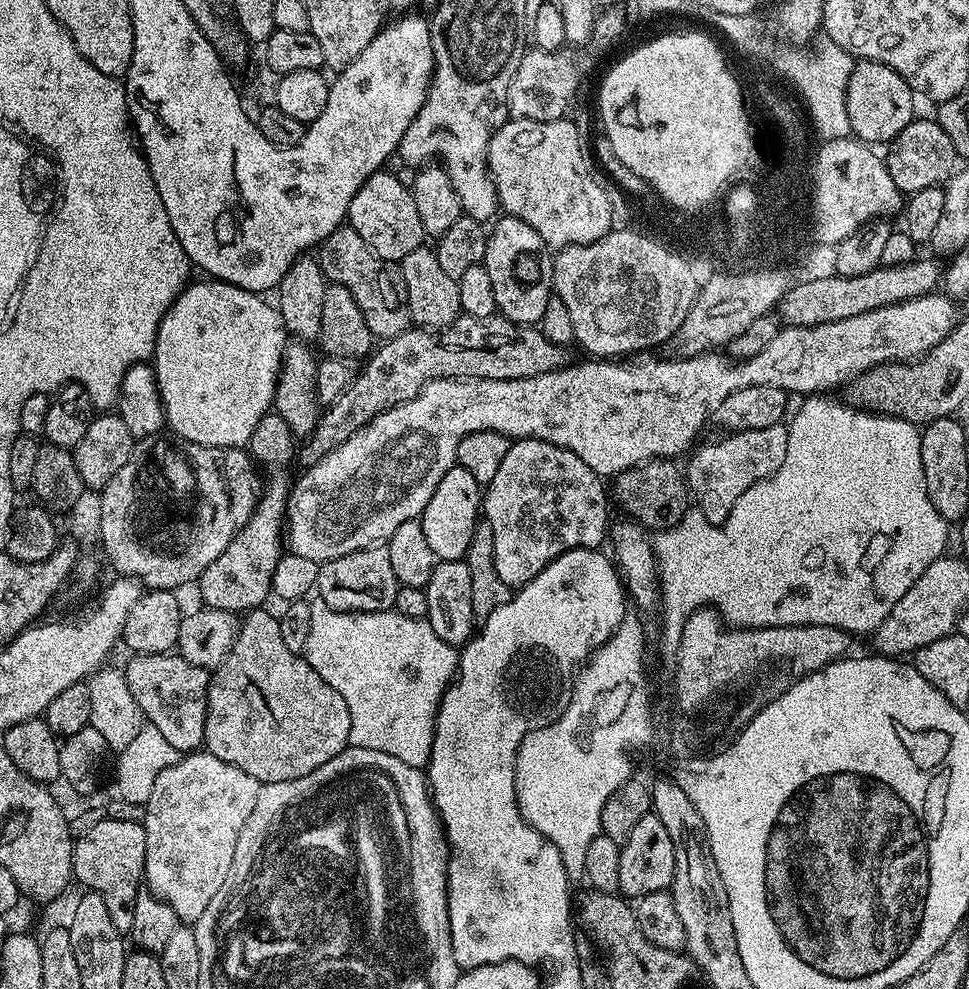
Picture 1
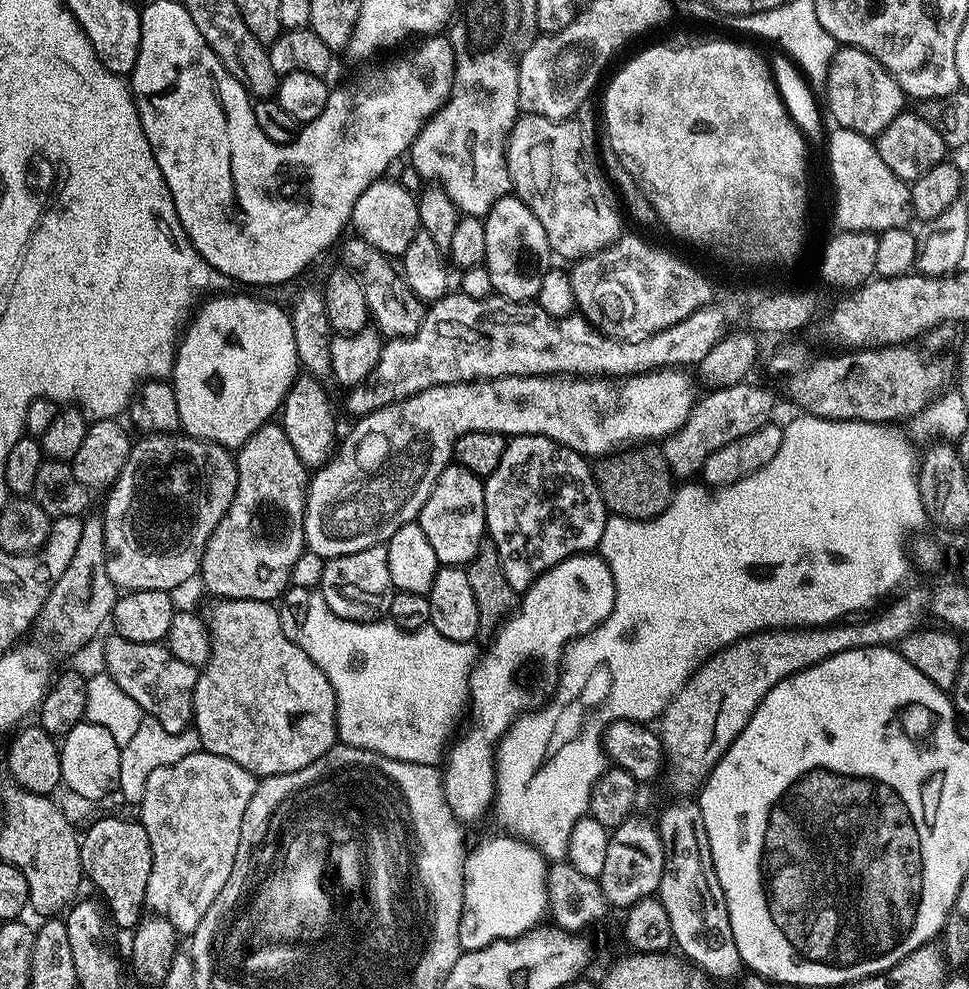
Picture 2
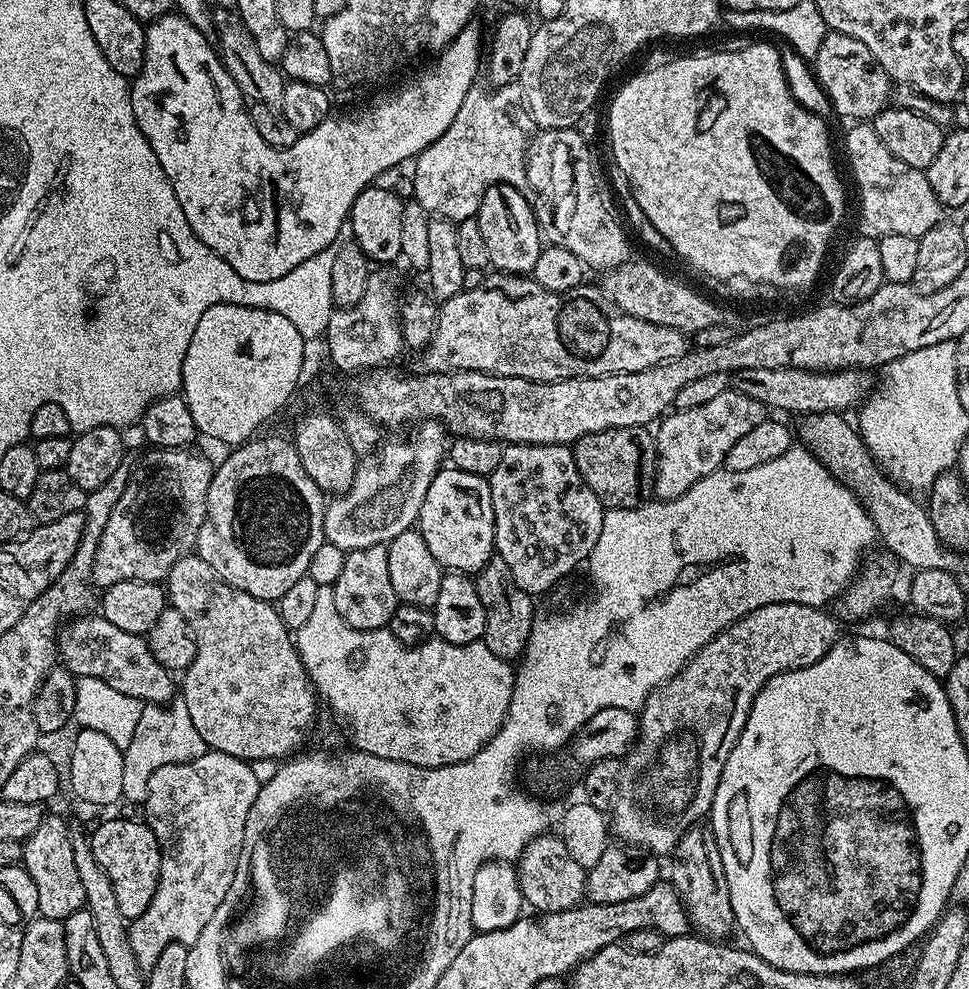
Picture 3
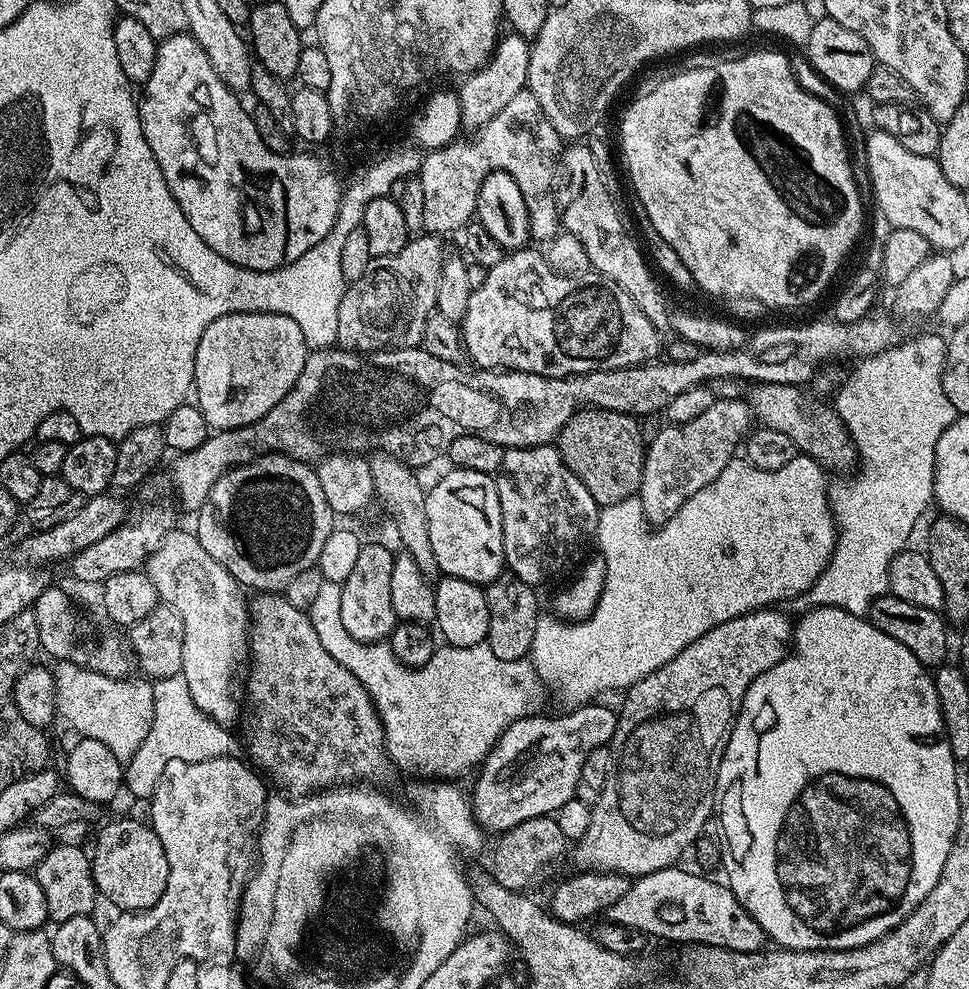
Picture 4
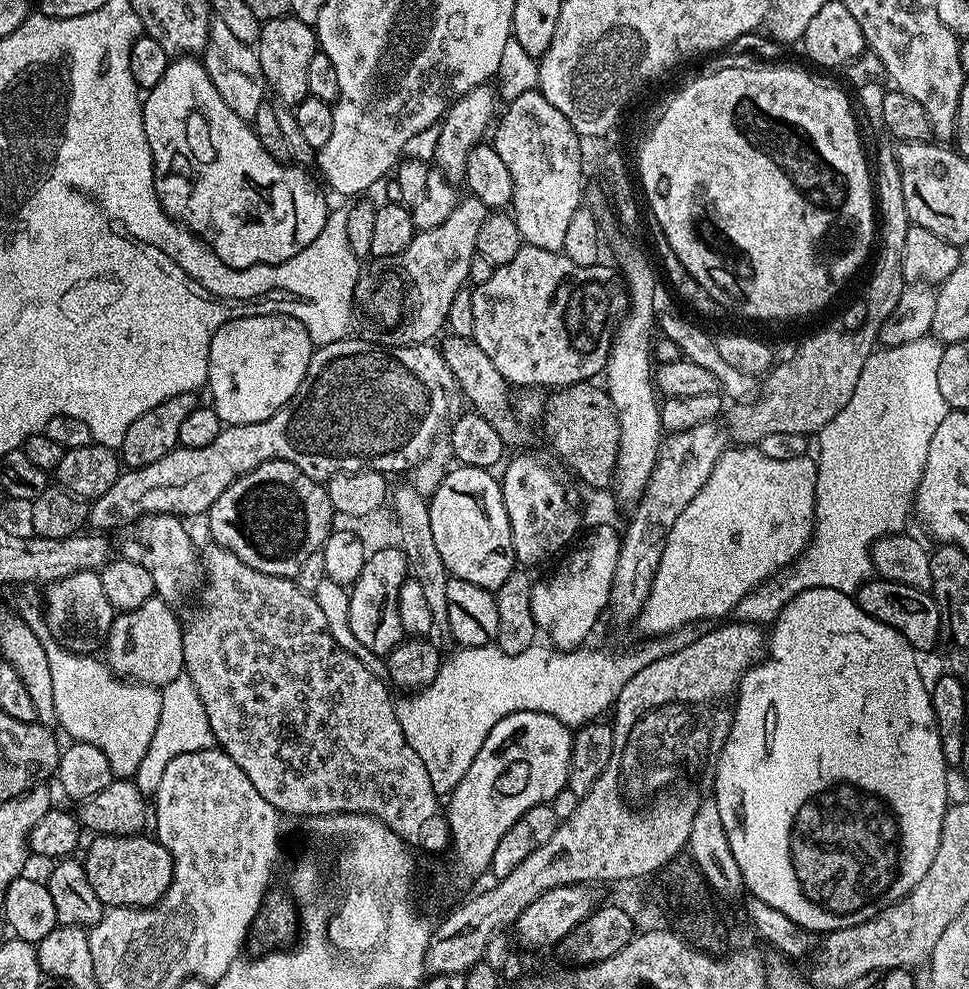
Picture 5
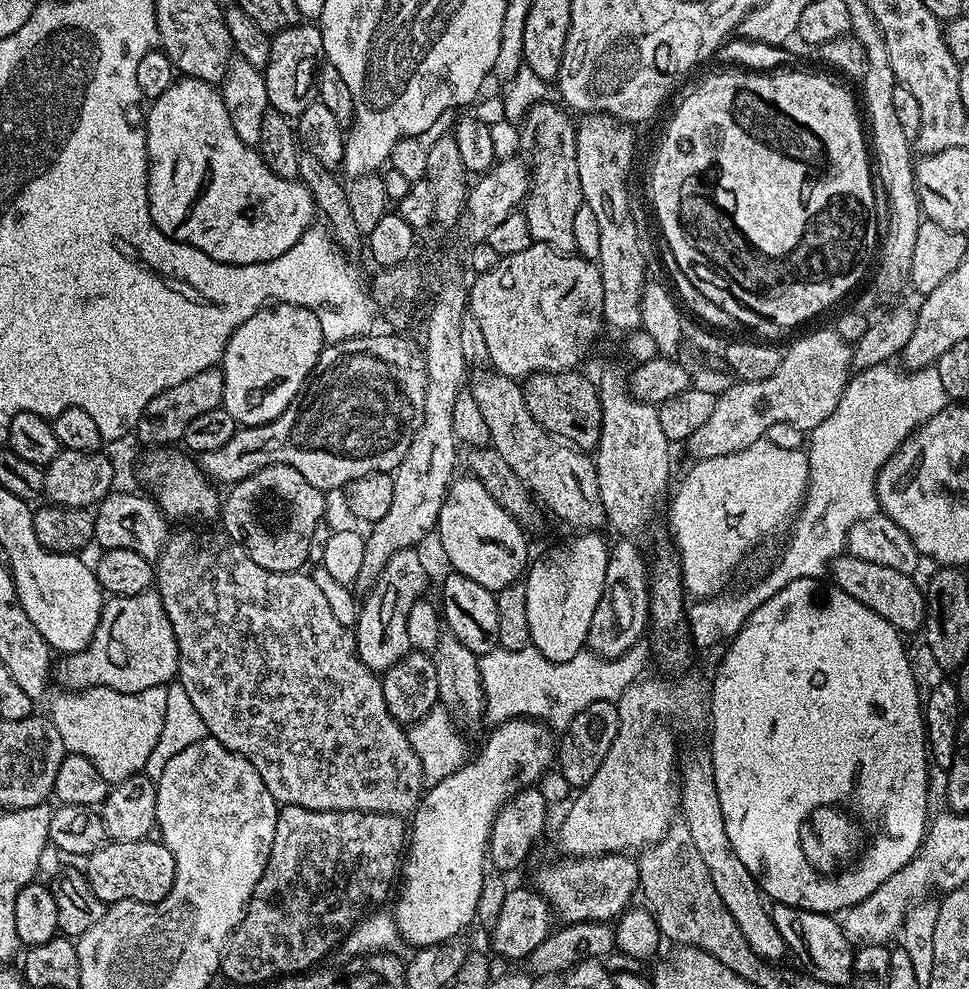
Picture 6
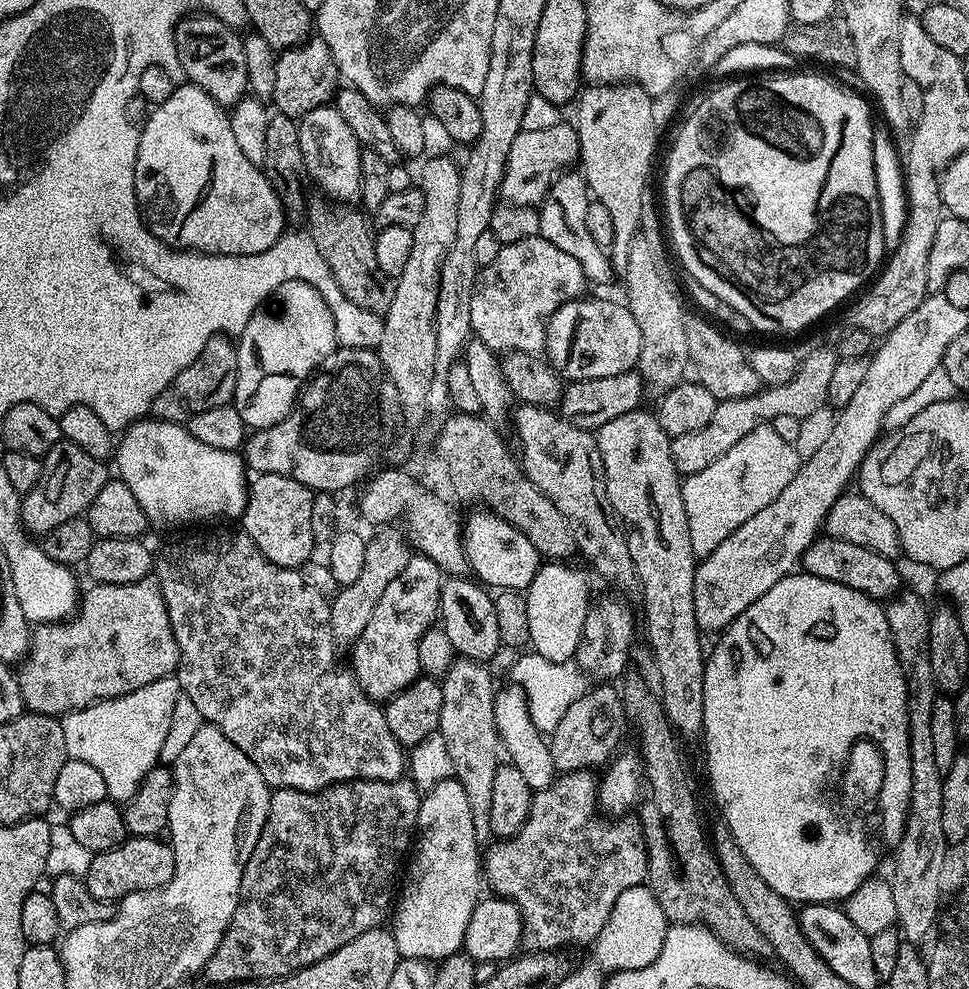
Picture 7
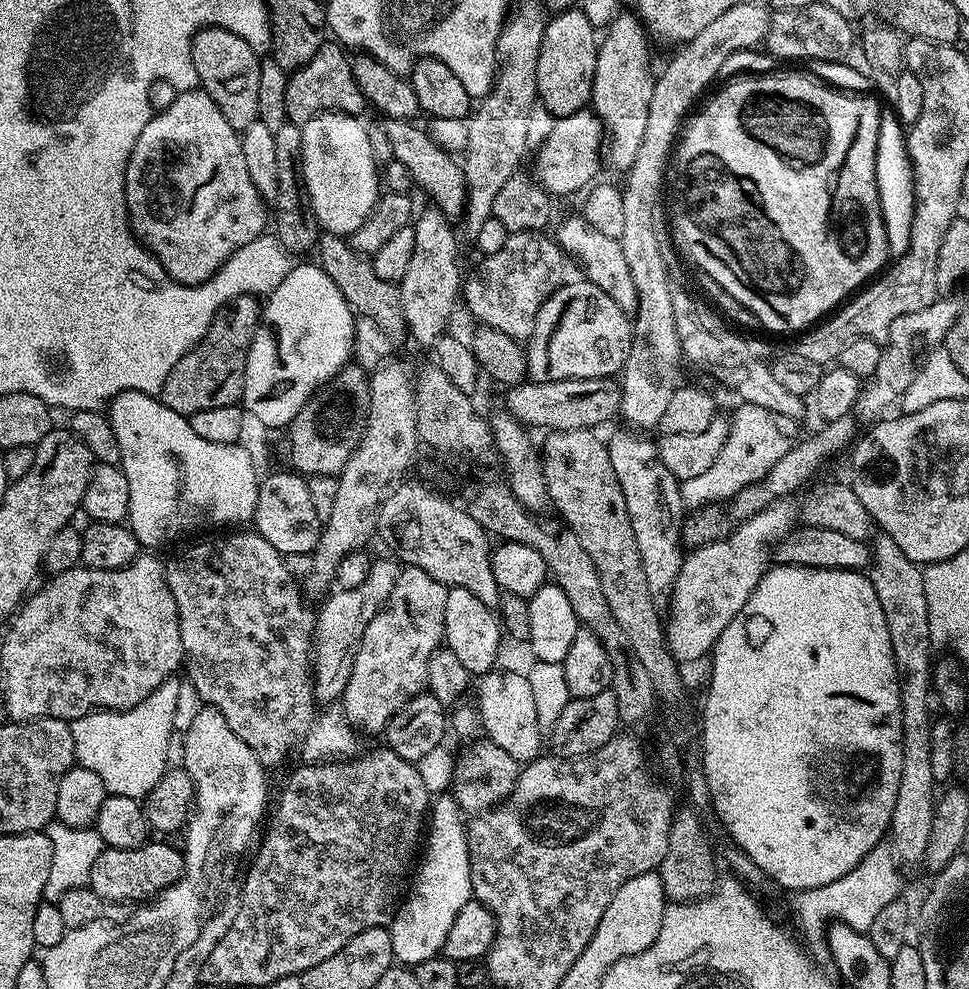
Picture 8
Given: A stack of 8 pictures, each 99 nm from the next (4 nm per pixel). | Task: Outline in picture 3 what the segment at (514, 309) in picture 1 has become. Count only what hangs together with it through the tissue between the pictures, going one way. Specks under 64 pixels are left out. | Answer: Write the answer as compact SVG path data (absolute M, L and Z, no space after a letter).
M495 184L486 190L486 194L482 194L482 202L474 212L478 230L482 230L482 238L486 238L486 250L490 250L490 265L500 274L531 274L534 262L538 262L542 247L542 229L529 197L527 200L524 195L521 189L509 184Z

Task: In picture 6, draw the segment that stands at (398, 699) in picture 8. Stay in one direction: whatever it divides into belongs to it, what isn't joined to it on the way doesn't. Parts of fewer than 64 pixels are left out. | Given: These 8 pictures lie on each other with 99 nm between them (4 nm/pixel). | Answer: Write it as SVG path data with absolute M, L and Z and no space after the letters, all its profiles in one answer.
M403 548L386 562L375 586L363 597L358 608L354 635L360 660L374 674L382 674L410 651L410 637L406 634L406 618L410 606L425 595L428 588L428 568L416 548Z

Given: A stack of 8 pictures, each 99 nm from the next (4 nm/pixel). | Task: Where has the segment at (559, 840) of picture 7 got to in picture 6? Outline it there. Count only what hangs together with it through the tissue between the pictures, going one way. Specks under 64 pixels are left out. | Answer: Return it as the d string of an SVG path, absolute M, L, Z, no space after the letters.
M631 855L598 856L595 858L568 858L557 868L540 868L536 872L535 891L543 896L555 919L564 924L582 922L612 922L633 903L632 895L637 895L640 886L640 865Z

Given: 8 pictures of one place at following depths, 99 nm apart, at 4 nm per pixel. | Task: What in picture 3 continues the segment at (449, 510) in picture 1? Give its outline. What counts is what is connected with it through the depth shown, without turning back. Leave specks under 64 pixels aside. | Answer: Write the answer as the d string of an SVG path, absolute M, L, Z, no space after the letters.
M451 466L441 467L430 482L430 490L426 490L426 502L422 502L418 530L426 546L430 546L430 554L434 554L441 569L475 574L486 567L496 551L494 506L490 502L490 486L487 479L478 474L466 474Z

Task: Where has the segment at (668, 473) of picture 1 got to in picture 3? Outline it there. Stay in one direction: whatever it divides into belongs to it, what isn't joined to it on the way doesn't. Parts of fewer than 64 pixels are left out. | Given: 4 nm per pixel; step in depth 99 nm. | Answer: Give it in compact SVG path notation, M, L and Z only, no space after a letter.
M647 427L643 428L611 428L601 432L586 434L576 441L572 448L572 457L578 466L578 474L594 490L605 509L637 508L645 498L651 497L656 483L656 442L653 433Z

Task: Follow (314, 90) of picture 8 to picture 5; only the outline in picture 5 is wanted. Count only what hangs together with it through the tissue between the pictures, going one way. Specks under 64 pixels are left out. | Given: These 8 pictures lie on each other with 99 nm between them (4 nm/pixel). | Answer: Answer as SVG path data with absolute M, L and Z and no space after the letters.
M291 14L265 20L260 26L260 41L254 45L258 62L262 62L262 74L267 91L280 99L284 106L295 106L309 96L306 86L310 58L318 50L313 25L302 22Z

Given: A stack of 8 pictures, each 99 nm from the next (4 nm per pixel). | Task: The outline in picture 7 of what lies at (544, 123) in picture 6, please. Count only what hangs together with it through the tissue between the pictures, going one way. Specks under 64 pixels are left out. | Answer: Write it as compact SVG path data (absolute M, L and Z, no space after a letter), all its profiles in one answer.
M568 170L556 177L552 181L552 185L548 188L546 198L538 206L540 214L540 235L546 238L546 242L550 242L554 246L558 246L558 250L570 254L570 258L578 261L578 266L582 266L585 281L596 284L604 284L614 275L612 266L612 257L606 251L605 245L594 242L594 238L590 238L590 230L586 230L586 210L590 203L590 193L588 184L584 181L583 175L576 170Z

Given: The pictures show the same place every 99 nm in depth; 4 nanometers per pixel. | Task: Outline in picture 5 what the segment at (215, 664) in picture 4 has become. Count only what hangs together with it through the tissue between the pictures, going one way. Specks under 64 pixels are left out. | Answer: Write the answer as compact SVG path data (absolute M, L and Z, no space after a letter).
M158 514L157 516L140 516L132 524L126 524L114 536L114 544L119 555L130 562L138 562L154 578L155 595L176 606L191 590L201 583L202 556L196 552L196 544L190 533L184 529L185 521L178 516Z

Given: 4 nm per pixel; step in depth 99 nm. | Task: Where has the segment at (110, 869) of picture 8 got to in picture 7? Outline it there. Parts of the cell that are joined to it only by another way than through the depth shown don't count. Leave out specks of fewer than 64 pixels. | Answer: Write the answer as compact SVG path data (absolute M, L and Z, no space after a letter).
M132 836L117 848L95 853L90 862L90 870L82 879L94 898L119 902L135 892L165 888L170 878L174 878L175 869L176 859L171 843L151 836Z

